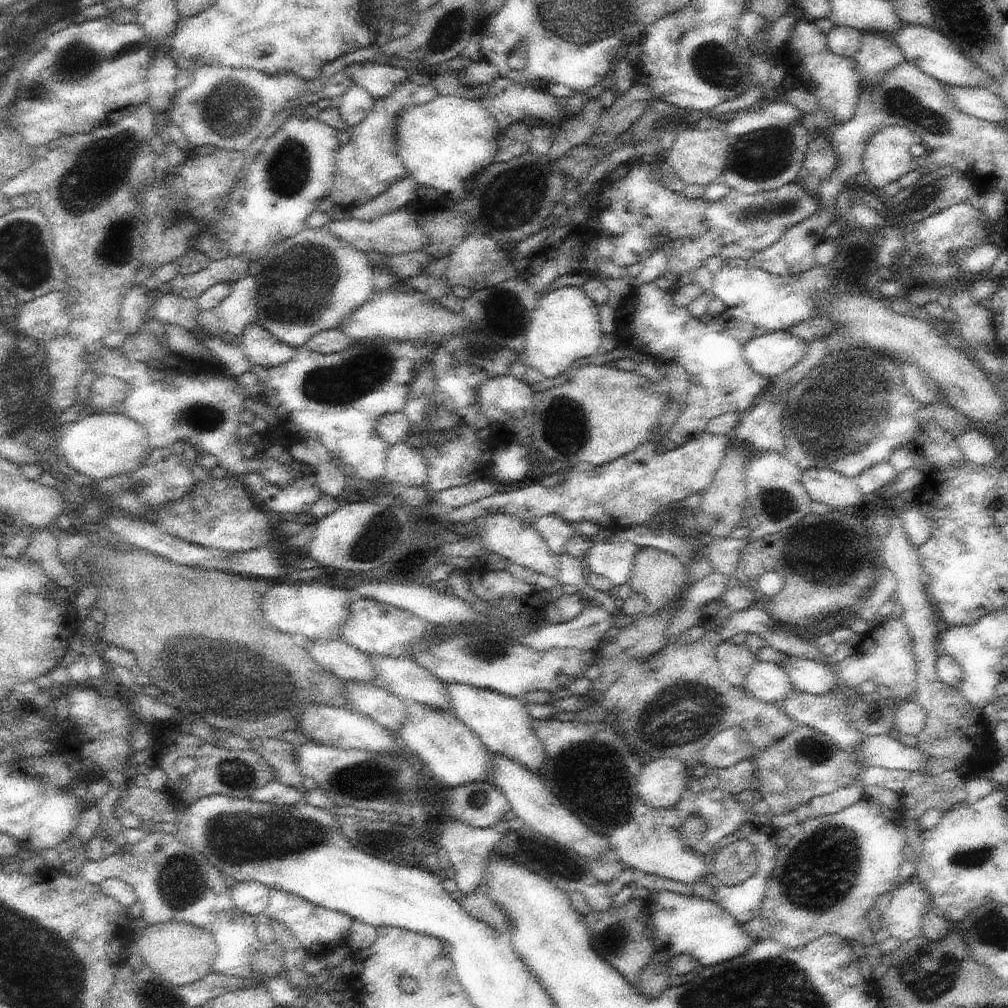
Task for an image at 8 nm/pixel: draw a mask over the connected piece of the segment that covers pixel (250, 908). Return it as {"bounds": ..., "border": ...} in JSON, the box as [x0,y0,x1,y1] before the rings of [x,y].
{"bounds":[231,881,271,917],"border":[[[242,881],[231,890],[231,899],[234,904],[251,915],[264,917],[271,900],[271,888],[258,881]]]}

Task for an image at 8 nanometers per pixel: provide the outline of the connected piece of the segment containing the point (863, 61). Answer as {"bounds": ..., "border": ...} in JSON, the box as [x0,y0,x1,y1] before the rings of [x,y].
{"bounds":[855,31,905,87],"border":[[[862,31],[861,47],[855,56],[861,74],[862,87],[873,86],[891,68],[905,60],[894,35],[880,31]]]}

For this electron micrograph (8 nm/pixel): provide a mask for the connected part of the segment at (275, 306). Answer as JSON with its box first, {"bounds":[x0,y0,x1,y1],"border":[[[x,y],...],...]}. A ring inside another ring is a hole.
{"bounds":[255,227,375,348],"border":[[[306,227],[293,237],[279,242],[258,261],[262,269],[255,275],[258,289],[257,320],[272,336],[292,348],[304,347],[314,335],[323,330],[339,329],[345,320],[355,313],[372,296],[375,290],[373,264],[369,256],[353,247],[343,238],[332,234],[330,227]]]}

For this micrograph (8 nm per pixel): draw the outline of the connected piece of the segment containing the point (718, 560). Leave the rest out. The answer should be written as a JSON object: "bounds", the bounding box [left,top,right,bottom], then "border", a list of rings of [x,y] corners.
{"bounds":[706,537,748,582],"border":[[[732,537],[706,541],[710,562],[732,582],[736,580],[735,574],[739,567],[742,549],[746,543],[748,543],[746,539],[733,539]]]}

